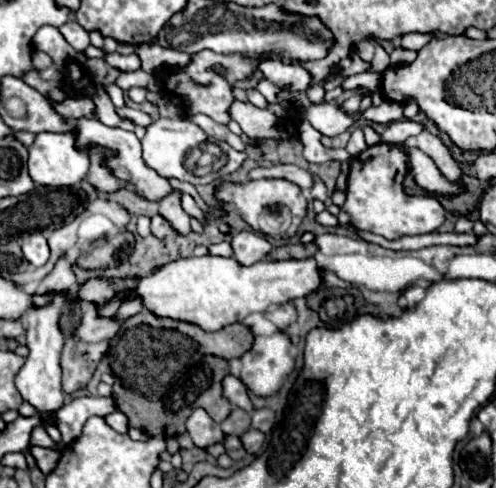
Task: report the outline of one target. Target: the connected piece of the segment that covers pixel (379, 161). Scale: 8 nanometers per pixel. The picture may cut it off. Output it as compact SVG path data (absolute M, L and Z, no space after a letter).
M421 132L417 136L407 138L401 144L385 144L379 142L375 146L369 146L363 150L359 156L351 160L349 176L347 176L347 198L345 204L341 206L343 212L351 216L351 224L359 230L367 230L373 234L379 234L387 240L397 240L407 234L427 234L435 232L443 222L447 210L441 206L437 196L409 196L403 190L403 180L409 172L409 148L419 148L439 168L439 172L447 180L459 180L461 178L461 166L457 160L451 156L449 148L441 142L439 136L431 132Z

